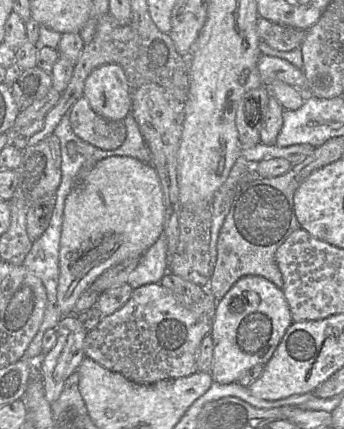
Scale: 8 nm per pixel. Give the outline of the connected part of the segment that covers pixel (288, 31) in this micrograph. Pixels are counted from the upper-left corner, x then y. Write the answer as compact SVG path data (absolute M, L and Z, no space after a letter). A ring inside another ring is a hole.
M259 16L257 34L270 47L280 51L290 51L301 47L306 31L291 26L273 23Z

